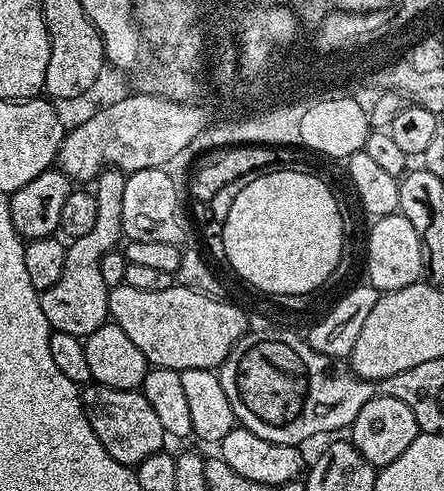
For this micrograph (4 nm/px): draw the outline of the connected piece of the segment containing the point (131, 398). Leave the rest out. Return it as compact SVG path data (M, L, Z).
M89 384L80 391L81 406L85 409L87 420L103 448L119 464L135 468L147 456L162 453L167 435L163 424L155 416L151 404L147 404L147 396L140 389L124 390L123 388L107 388Z

